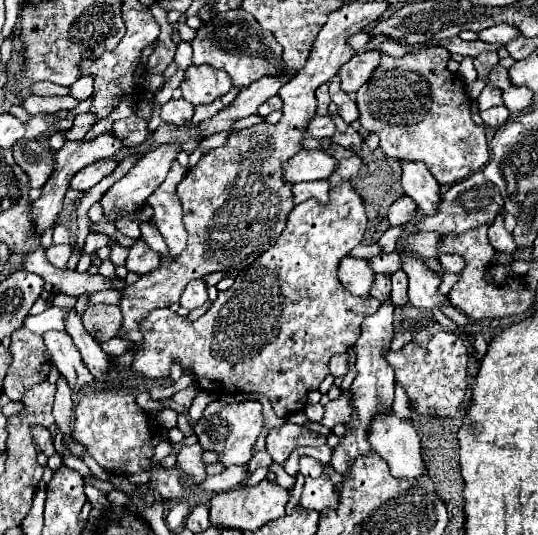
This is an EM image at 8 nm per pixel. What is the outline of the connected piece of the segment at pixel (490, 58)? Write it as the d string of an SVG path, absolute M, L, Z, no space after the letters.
M484 51L478 57L474 57L474 67L478 71L478 77L486 83L488 81L488 71L492 71L492 67L500 61L498 51Z

